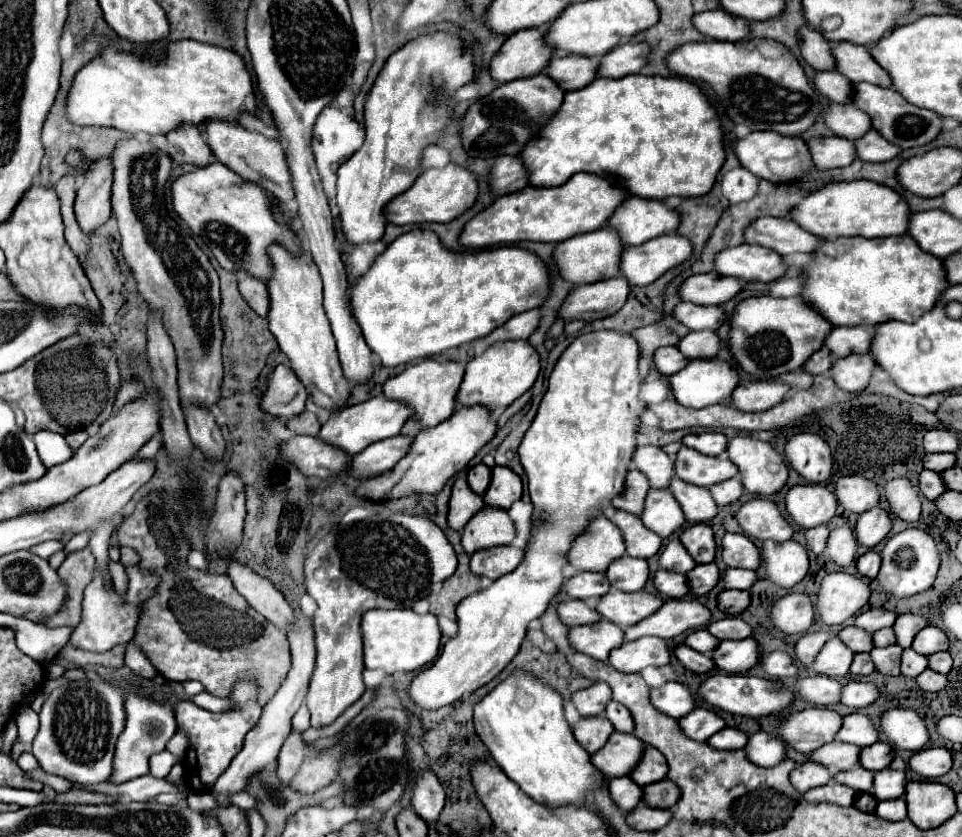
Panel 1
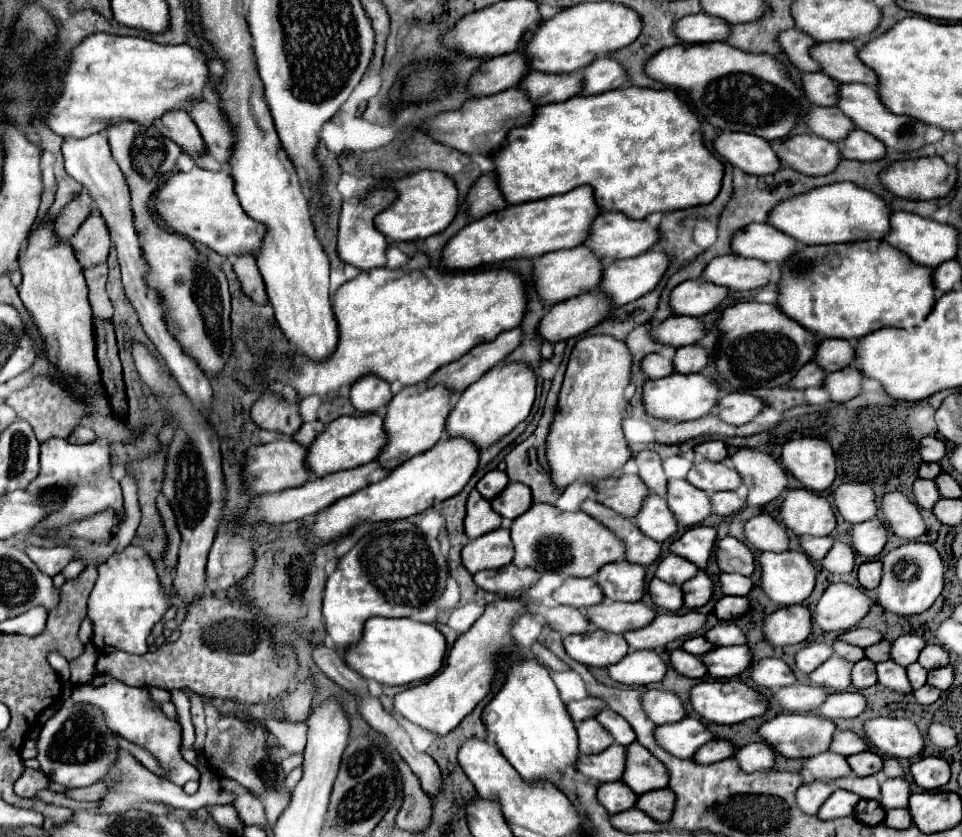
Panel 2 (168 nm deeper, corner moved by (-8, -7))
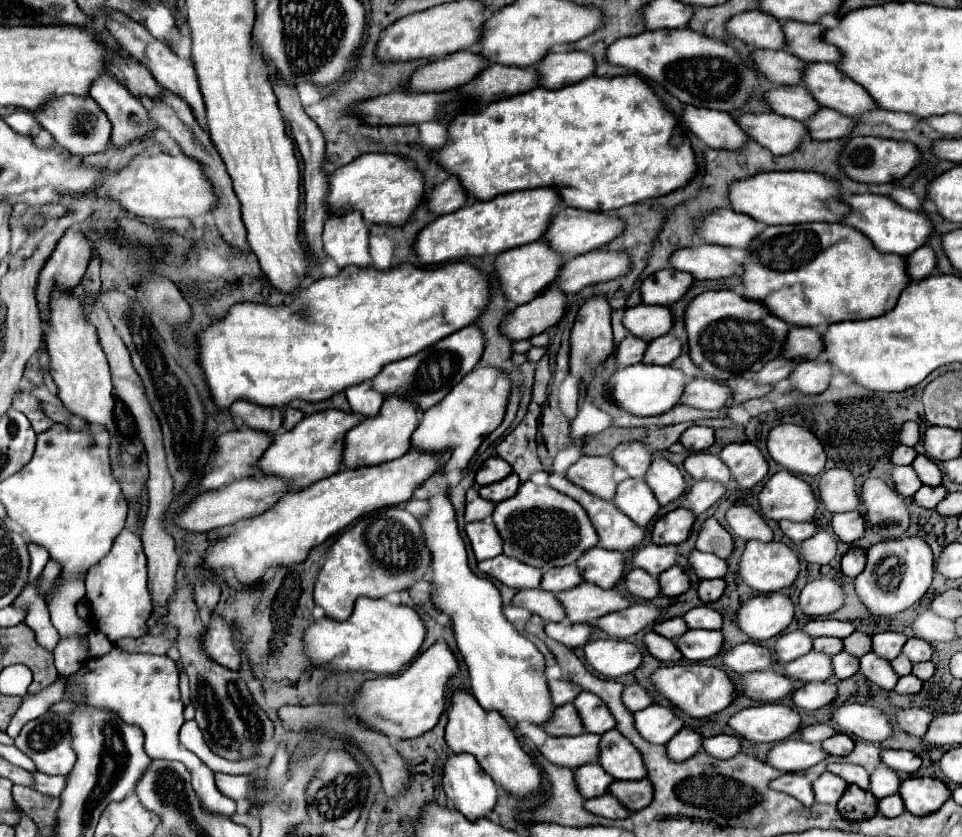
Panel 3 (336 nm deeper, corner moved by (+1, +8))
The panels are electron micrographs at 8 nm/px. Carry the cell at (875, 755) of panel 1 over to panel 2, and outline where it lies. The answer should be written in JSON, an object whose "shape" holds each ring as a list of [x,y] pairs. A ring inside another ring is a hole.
{"shape":[[[870,750],[848,756],[846,760],[856,776],[872,776],[872,774],[878,774],[882,770],[882,756],[870,752]]]}

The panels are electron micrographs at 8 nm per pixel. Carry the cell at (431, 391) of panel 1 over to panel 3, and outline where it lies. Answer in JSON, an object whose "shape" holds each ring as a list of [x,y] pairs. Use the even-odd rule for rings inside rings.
{"shape":[[[387,395],[377,415],[363,417],[363,421],[345,435],[343,463],[347,465],[347,469],[357,469],[403,457],[411,449],[411,435],[417,429],[419,421],[421,421],[421,409],[417,409],[413,401],[399,395],[395,397]]]}

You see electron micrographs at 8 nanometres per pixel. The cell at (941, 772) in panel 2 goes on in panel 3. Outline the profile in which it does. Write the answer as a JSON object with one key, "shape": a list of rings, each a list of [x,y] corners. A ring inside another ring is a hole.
{"shape":[[[883,751],[881,761],[899,773],[915,773],[921,767],[921,759],[911,751]]]}

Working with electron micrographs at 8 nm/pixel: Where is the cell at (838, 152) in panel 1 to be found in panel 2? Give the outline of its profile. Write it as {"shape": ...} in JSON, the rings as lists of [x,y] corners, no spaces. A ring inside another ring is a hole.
{"shape":[[[796,134],[776,144],[776,154],[782,164],[806,176],[822,176],[840,162],[840,148],[836,142],[812,134]]]}

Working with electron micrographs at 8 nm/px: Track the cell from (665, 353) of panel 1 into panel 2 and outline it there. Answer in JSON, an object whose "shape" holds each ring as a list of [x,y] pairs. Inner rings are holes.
{"shape":[[[648,354],[644,356],[640,370],[646,378],[664,378],[674,372],[674,366],[672,366],[672,360],[662,358],[660,354]]]}

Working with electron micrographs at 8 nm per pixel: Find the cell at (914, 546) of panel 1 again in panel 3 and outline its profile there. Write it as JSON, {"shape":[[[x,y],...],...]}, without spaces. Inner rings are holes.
{"shape":[[[921,537],[881,541],[867,549],[867,567],[855,577],[855,593],[875,615],[895,615],[919,601],[931,585],[933,553]]]}

